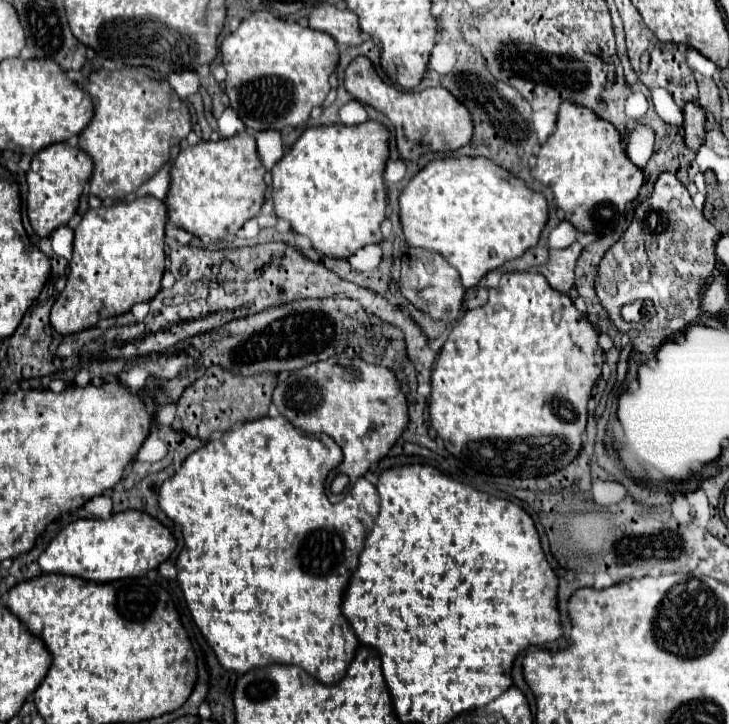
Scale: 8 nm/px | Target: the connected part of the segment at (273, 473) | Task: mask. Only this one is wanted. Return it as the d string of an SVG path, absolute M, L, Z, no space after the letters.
M281 415L263 417L257 421L243 423L239 429L225 431L225 435L217 435L217 437L209 439L205 443L205 447L201 447L193 455L189 455L189 459L185 459L181 469L173 477L163 481L163 485L159 487L159 509L173 523L181 525L183 539L185 539L185 547L177 559L177 569L179 569L177 583L185 595L185 601L187 601L187 607L191 611L195 625L207 639L209 647L215 651L217 661L225 671L235 671L235 673L243 675L245 671L265 667L269 663L281 663L281 665L299 665L313 679L317 679L321 683L337 683L345 675L345 671L359 647L359 641L357 641L351 625L347 623L347 619L341 615L341 597L343 597L343 591L351 577L351 549L353 549L353 571L355 571L359 553L363 549L363 535L371 527L373 519L379 513L379 495L377 495L375 485L371 485L367 479L359 479L341 503L335 503L335 505L329 503L325 497L325 491L323 491L323 483L325 483L327 473L331 469L335 469L341 463L341 459L343 459L341 449L331 437L325 434L322 434L322 437L309 437L303 431L291 427L291 423L285 421Z

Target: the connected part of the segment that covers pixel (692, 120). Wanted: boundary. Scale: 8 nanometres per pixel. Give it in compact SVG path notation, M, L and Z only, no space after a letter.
M687 103L683 109L683 139L685 145L693 151L697 151L697 147L703 143L705 137L703 123L705 123L705 109L697 107L695 103Z

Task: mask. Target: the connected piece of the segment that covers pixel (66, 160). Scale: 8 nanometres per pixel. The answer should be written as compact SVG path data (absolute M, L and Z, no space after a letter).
M57 143L33 155L27 171L27 217L39 237L49 237L61 225L67 225L75 215L81 191L93 173L93 163L85 151L73 143Z

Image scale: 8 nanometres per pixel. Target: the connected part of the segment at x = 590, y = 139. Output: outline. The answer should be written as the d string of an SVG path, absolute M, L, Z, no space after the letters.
M573 103L561 105L557 115L557 129L541 145L531 175L553 191L555 203L563 211L565 221L569 221L577 231L591 235L607 235L609 231L613 231L617 221L623 217L627 203L631 203L639 195L639 189L643 185L643 171L629 161L619 131L609 121L599 119L591 109Z

